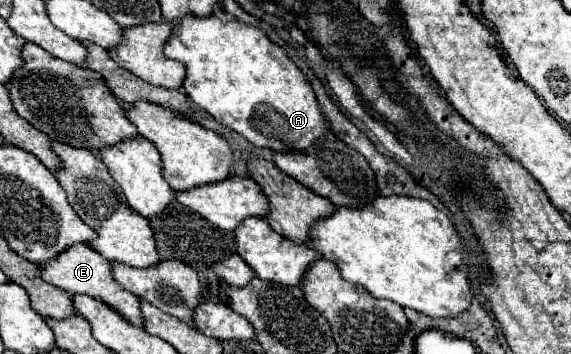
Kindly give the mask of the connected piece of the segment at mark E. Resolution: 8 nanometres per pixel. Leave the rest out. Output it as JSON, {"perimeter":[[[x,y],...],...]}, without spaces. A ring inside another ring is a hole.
{"perimeter":[[[73,244],[65,248],[61,254],[51,258],[45,266],[41,266],[41,278],[53,286],[59,286],[61,290],[69,294],[87,294],[93,296],[95,300],[105,302],[111,306],[115,312],[119,312],[123,318],[127,318],[133,326],[143,328],[143,318],[141,318],[141,308],[139,308],[139,298],[127,290],[123,290],[115,278],[111,276],[111,264],[107,258],[91,250],[87,244]]]}

